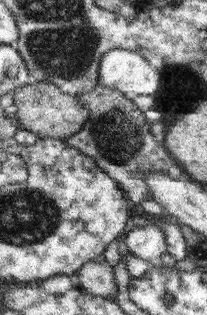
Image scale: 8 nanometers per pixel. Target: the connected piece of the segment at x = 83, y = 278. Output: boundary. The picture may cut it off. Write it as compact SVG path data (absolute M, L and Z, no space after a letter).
M95 260L84 264L75 277L77 286L84 288L92 295L104 299L116 299L118 283L114 277L114 269L107 263L97 263Z

